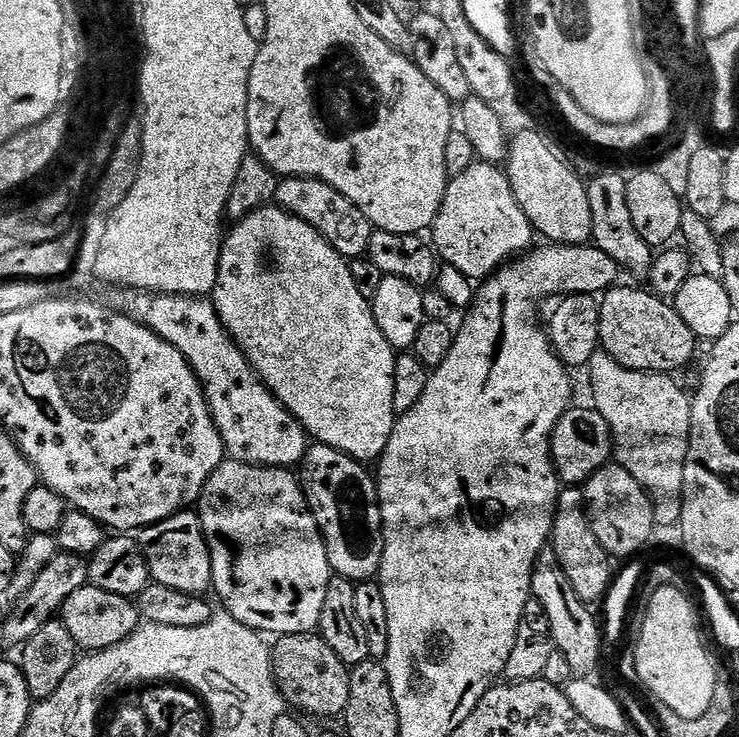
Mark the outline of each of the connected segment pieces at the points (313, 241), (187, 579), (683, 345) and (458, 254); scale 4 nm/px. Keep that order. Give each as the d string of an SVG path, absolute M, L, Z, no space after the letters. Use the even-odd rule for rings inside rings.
M275 206L259 208L246 218L235 221L220 245L216 289L210 293L210 299L216 305L216 313L222 318L224 329L244 351L244 357L252 363L252 369L260 375L264 385L274 394L274 398L278 398L278 402L286 406L288 413L300 423L315 443L330 446L361 462L379 461L398 419L398 414L394 410L394 362L398 352L390 346L390 342L386 342L386 334L378 330L378 322L374 322L372 305L369 300L362 298L361 292L358 291L349 261L340 256L338 250L334 250L334 246L330 246L330 242L322 238L322 234L318 234L314 226Z
M185 510L152 524L139 533L138 539L144 549L149 577L155 583L191 596L204 596L212 588L212 555L195 511Z
M613 286L603 293L600 300L600 347L607 356L622 366L639 372L663 372L676 374L692 360L698 341L695 334L682 322L678 310L665 297L656 295L647 287L620 288Z
M487 162L472 164L470 170L449 179L442 206L430 229L430 240L437 257L445 264L458 266L458 270L462 270L462 274L466 274L473 282L483 281L496 269L504 267L513 258L529 251L534 244L532 236L534 237L532 223L530 218L526 218L526 214L522 214L518 198L514 198L507 171Z

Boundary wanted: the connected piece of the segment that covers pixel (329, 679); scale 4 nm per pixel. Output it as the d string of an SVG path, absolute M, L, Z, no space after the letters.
M318 632L279 637L272 646L272 671L285 701L298 706L301 713L320 718L343 715L350 700L351 669L326 645Z

